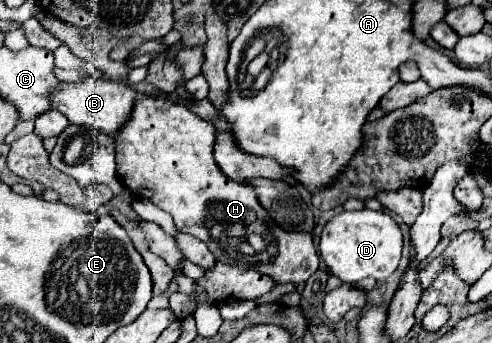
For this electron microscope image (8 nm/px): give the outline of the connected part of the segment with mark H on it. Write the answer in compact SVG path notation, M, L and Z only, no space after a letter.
M140 96L134 102L128 122L116 130L116 164L118 164L118 180L134 198L148 198L164 212L172 214L174 224L180 232L190 232L194 238L202 240L218 262L230 266L250 266L268 274L276 280L276 284L286 282L306 282L320 264L316 248L312 244L312 234L308 232L286 232L278 228L268 212L260 206L256 192L250 184L234 182L220 172L214 162L214 140L216 130L214 124L202 120L198 114L188 110L186 106L172 102L168 96Z

